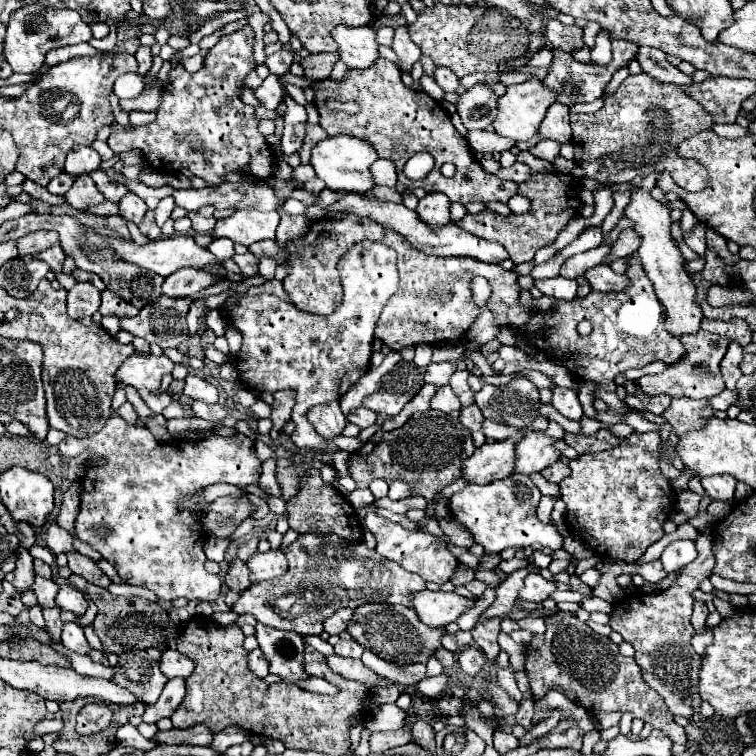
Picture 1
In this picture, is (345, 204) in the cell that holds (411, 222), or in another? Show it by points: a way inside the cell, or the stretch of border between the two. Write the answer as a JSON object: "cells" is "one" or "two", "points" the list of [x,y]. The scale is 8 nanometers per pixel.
{"cells":"one","points":[[378,213]]}

